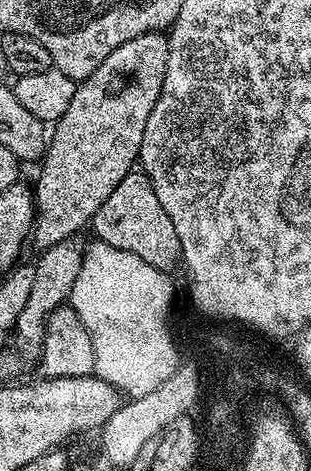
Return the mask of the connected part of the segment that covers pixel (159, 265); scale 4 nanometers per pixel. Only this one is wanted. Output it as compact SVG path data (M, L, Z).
M131 172L128 176L124 176L124 180L120 180L120 184L116 184L116 188L112 188L112 196L108 196L108 200L104 200L104 204L100 204L100 208L96 212L92 223L93 237L97 241L104 244L112 244L112 248L120 248L124 252L132 252L132 256L140 256L140 260L144 260L144 264L152 264L152 268L157 270L173 271L173 266L176 267L182 260L182 249L180 248L180 236L176 236L176 228L172 225L172 220L168 220L168 212L164 212L164 208L160 208L160 200L156 200L156 192L152 188L152 184L148 180L148 176L141 172Z

